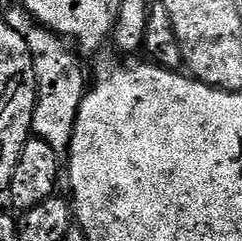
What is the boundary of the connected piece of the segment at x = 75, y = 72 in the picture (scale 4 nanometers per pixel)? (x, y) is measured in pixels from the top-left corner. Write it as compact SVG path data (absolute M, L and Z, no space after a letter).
M41 25L27 30L26 44L29 52L32 53L33 73L36 74L37 81L37 105L33 110L33 125L31 132L35 138L43 139L56 150L59 157L65 156L71 145L71 135L75 131L75 119L78 116L79 107L82 104L83 97L88 87L88 79L84 77L84 71L77 55L72 51L73 46L62 36L55 34Z

